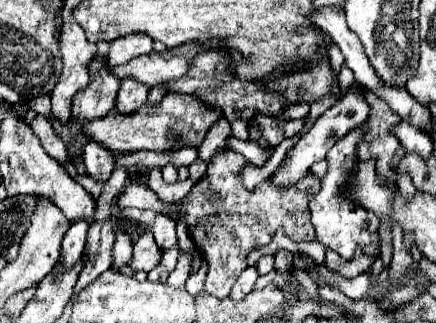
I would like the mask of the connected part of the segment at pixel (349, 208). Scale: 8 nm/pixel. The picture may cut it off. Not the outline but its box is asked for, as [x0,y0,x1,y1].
[310,123,380,259]

